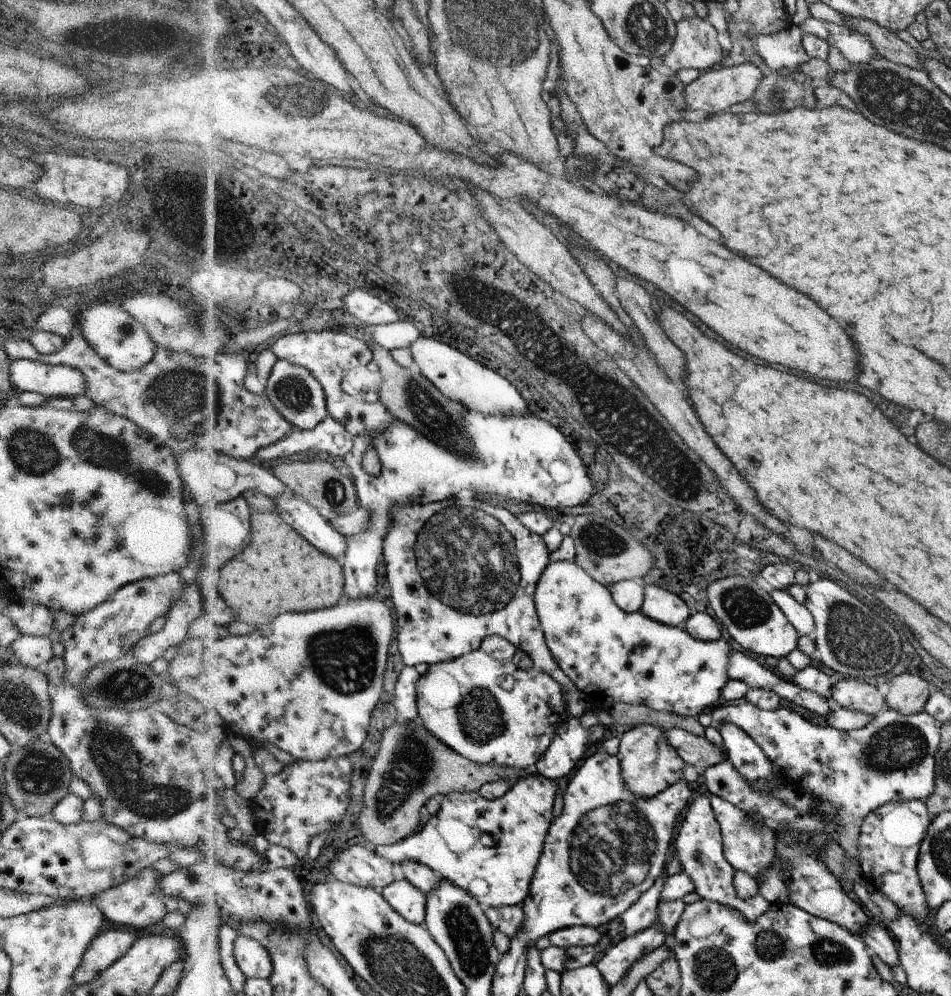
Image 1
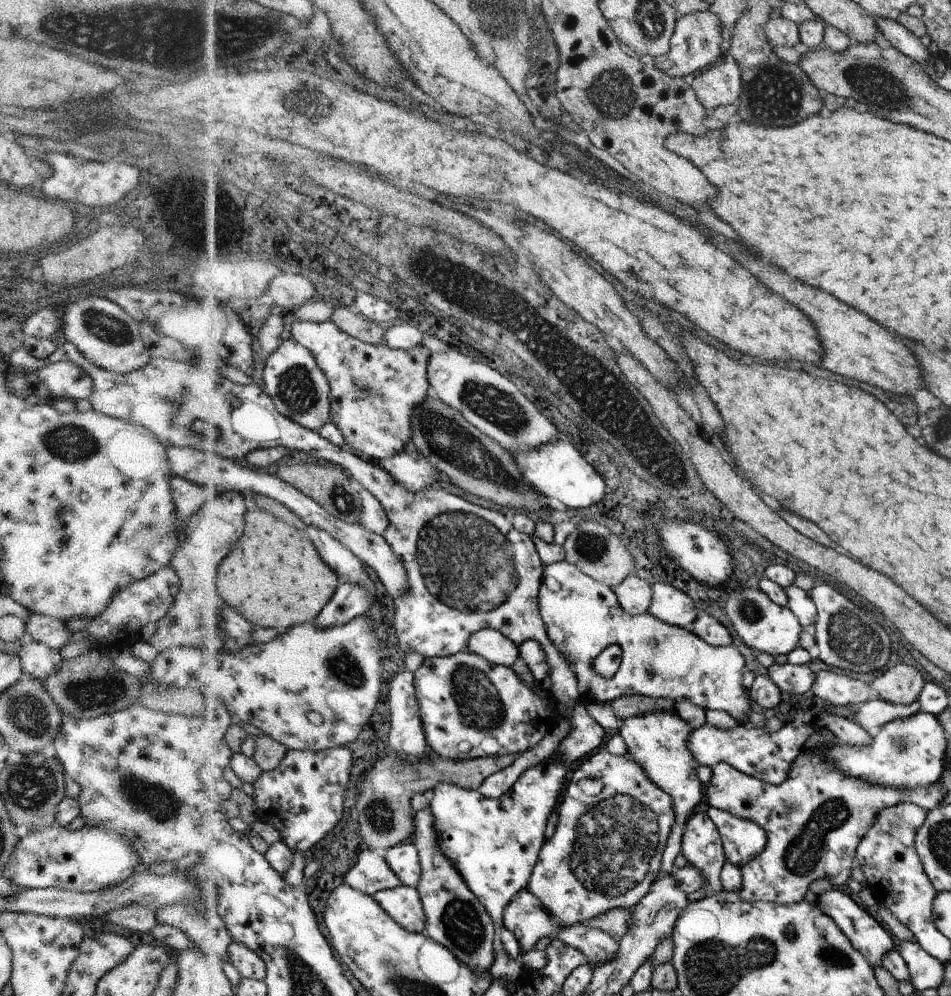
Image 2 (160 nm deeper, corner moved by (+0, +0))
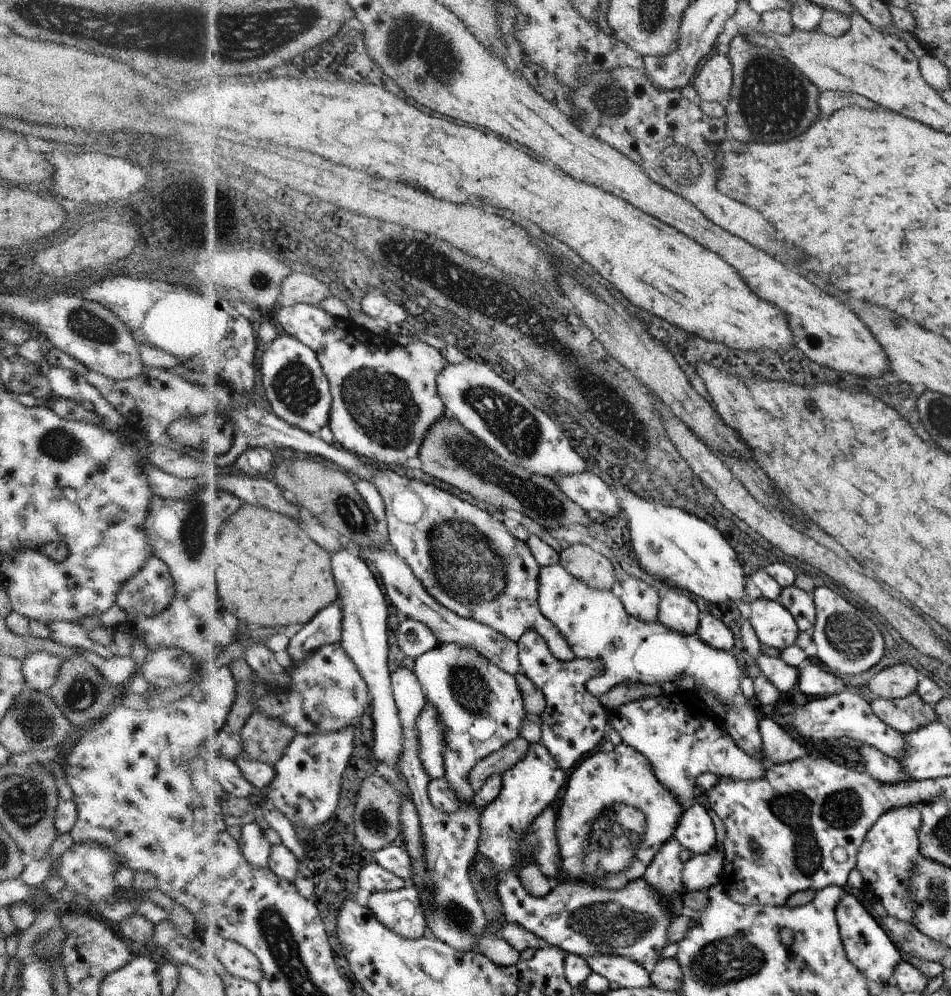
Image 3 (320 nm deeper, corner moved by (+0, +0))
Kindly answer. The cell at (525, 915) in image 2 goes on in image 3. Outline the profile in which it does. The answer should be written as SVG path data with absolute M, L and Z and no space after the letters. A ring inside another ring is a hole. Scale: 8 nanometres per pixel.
M502 871L497 882L497 893L507 922L520 924L527 931L546 940L552 946L562 948L566 953L572 953L585 959L594 955L620 955L628 960L636 961L651 973L662 958L662 950L670 943L669 932L672 929L674 918L673 905L664 900L644 877L634 879L621 890L593 885L580 879L553 881L549 893L539 898L531 896L520 884L517 873L512 871Z

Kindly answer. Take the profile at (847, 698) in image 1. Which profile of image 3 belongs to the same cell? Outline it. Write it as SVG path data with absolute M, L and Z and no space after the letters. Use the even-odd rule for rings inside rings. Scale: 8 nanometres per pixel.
M806 661L798 670L798 688L810 699L829 697L847 690L842 677L827 672L818 664Z

